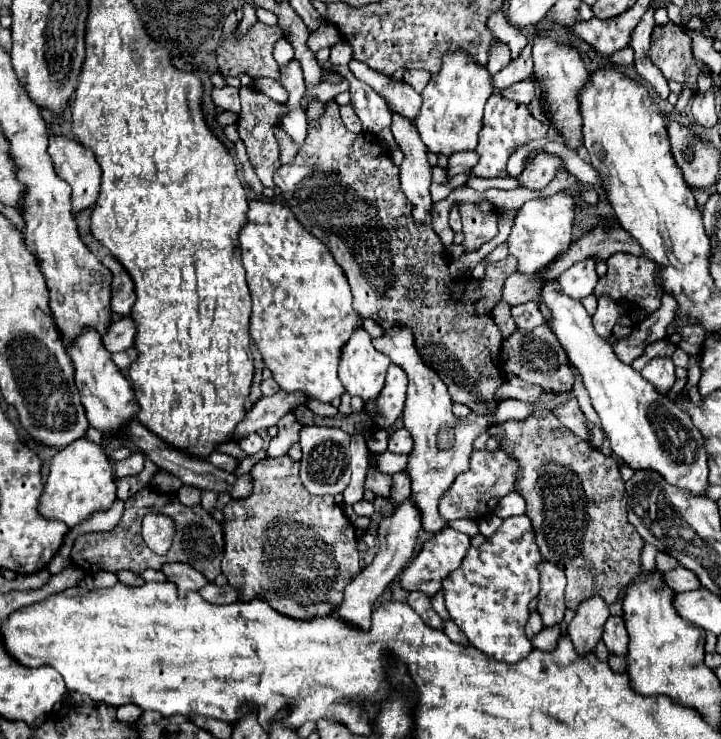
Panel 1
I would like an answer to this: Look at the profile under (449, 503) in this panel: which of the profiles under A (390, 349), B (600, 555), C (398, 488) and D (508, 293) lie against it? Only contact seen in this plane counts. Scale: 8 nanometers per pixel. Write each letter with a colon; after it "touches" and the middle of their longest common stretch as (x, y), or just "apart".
A: touches (449, 487)
B: touches (517, 462)
C: apart
D: apart

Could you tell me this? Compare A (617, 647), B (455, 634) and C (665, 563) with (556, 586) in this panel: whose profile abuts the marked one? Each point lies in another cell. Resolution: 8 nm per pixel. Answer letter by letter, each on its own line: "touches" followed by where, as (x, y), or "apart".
A: apart
B: apart
C: apart

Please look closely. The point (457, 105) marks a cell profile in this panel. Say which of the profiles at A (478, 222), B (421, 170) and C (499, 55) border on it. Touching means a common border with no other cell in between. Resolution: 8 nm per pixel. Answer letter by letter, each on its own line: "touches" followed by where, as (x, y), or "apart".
A: apart
B: touches (420, 136)
C: touches (488, 71)

